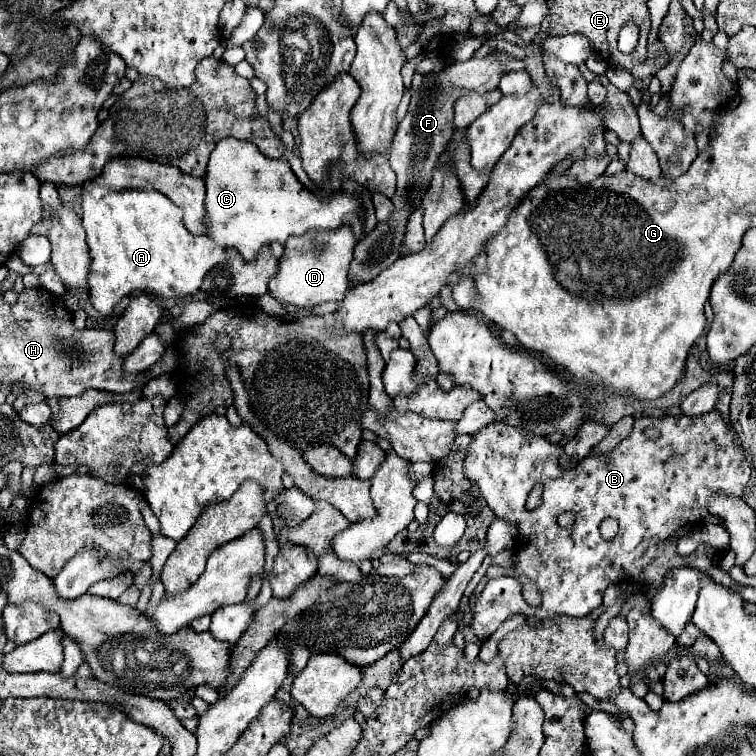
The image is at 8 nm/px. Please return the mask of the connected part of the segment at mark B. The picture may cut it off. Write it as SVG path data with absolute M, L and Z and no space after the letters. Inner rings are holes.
M710 411L710 413L698 415L698 417L694 417L694 419L690 419L688 415L678 415L678 417L672 417L672 415L664 415L664 417L638 417L636 423L634 423L632 433L630 433L620 445L616 445L616 447L614 447L612 451L608 451L608 453L590 451L574 469L562 469L562 467L558 465L560 455L562 455L562 443L550 443L546 437L538 437L538 435L534 435L532 431L520 429L520 427L512 427L512 425L500 423L500 421L494 421L494 423L490 423L488 427L484 427L480 433L476 433L474 439L472 439L472 443L470 443L470 447L468 447L468 455L466 455L466 459L464 459L466 477L468 477L470 481L478 483L478 487L480 487L480 491L482 491L482 497L486 499L486 503L490 505L490 509L494 511L494 515L496 515L498 519L506 519L506 521L510 521L510 523L514 523L514 525L518 527L518 537L522 539L522 541L518 543L518 549L520 549L520 551L516 551L514 575L504 575L504 577L500 577L500 579L490 579L490 581L486 583L486 587L482 589L482 593L478 595L476 603L474 603L474 609L472 609L472 629L474 629L474 633L476 633L480 639L488 639L508 617L512 617L512 615L516 615L516 613L520 613L520 615L524 615L524 617L534 615L534 617L538 617L538 619L554 619L554 617L560 617L560 615L586 617L592 609L596 609L596 607L602 605L602 595L604 595L606 587L608 587L610 583L620 583L620 581L624 581L624 575L626 575L628 579L632 579L632 581L644 583L644 589L642 589L642 591L644 591L646 597L650 599L650 597L656 593L656 589L662 585L662 579L666 577L666 573L668 573L670 569L686 567L686 565L690 565L690 563L692 563L696 557L700 557L700 555L706 555L706 557L710 557L710 559L716 559L716 557L718 557L718 549L714 549L714 547L710 547L710 545L698 545L698 549L696 549L694 553L690 553L690 555L686 555L686 557L680 557L680 555L676 555L676 543L678 543L678 539L682 537L682 533L690 533L690 531L694 531L694 529L698 529L698 527L702 525L702 517L708 515L708 507L706 507L706 505L708 505L708 499L710 499L712 493L724 491L726 495L736 495L736 497L740 497L740 495L744 493L744 489L746 489L746 485L748 485L748 479L750 479L750 473L752 473L752 467L750 467L746 455L744 455L742 449L734 443L734 433L726 427L726 423L722 421L722 417L720 417L718 411ZM648 427L658 429L660 435L658 435L656 439L648 439L648 437L644 435L644 431L646 431ZM538 483L542 483L542 487L544 487L542 501L540 501L540 505L538 505L536 509L530 511L530 509L526 509L526 497L528 497L528 493L534 489L534 485L538 485ZM564 511L574 513L574 525L572 525L572 527L560 527L560 525L558 525L558 515L564 513ZM604 517L614 517L614 519L620 523L620 531L618 531L618 535L616 535L612 541L604 541L602 535L600 535L600 531L598 531L598 525L600 525L600 521L602 521ZM522 575L524 575L526 579L530 579L530 581L538 587L538 591L540 591L540 595L542 595L542 603L540 603L538 607L530 607L530 605L524 601L524 597L522 597L522 581L520 581Z

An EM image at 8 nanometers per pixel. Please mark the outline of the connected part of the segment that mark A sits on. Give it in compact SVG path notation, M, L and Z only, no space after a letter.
M126 189L126 191L118 191L118 193L114 191L114 193L108 193L108 195L100 197L100 199L94 199L92 195L86 195L84 201L82 201L82 211L84 211L84 215L82 215L82 227L84 227L84 231L86 231L86 243L88 243L88 249L90 249L90 273L88 273L90 303L92 303L92 307L94 307L100 315L110 315L112 309L114 309L114 305L116 305L124 295L130 295L130 293L134 293L134 291L154 293L154 295L160 295L160 297L164 297L164 299L182 299L182 297L186 297L186 295L192 295L192 293L196 293L196 291L200 289L200 285L202 285L206 273L208 273L214 265L218 265L220 261L226 261L226 259L228 259L226 249L222 249L222 247L210 243L210 239L208 239L206 235L194 235L194 233L190 233L190 231L184 227L184 221L182 221L184 211L182 211L178 205L174 205L168 197L164 197L162 193L158 193L158 191L154 191L154 189Z

